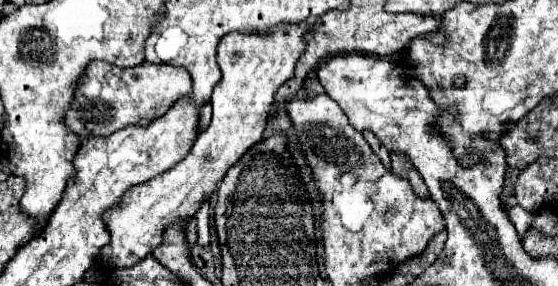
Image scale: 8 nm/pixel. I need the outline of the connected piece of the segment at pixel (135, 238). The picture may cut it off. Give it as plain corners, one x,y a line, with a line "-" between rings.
309,21
305,23
297,23
297,25
279,25
273,27
271,31
263,31
263,33
239,33
233,31
229,35
225,35
217,47
217,63
221,69
221,81
215,85
211,103
213,103
213,119
211,125
199,133
199,137
195,139
187,159
179,161
175,167
171,167
171,171
167,171
167,175
159,175
155,179
151,179
151,183
143,183
139,187
129,187
127,195
123,195
123,203
119,203
117,207
111,207
103,213
103,221
107,225
107,231
111,235
109,245
105,245
99,253
99,259
103,263
111,263
113,267
131,267
135,263
139,263
147,253
151,253
155,247
161,245
161,237
165,233
165,229
177,221
189,221
195,217
195,213
201,209
201,205
205,201
211,199
211,195
217,191
217,183
227,175
227,171
245,155
245,151
249,147
253,147
255,143
261,141
269,111
271,111
271,103
275,101
275,93
277,89
291,79
293,75
293,67
299,59
299,55
303,53
305,41
303,37
313,29
313,25

